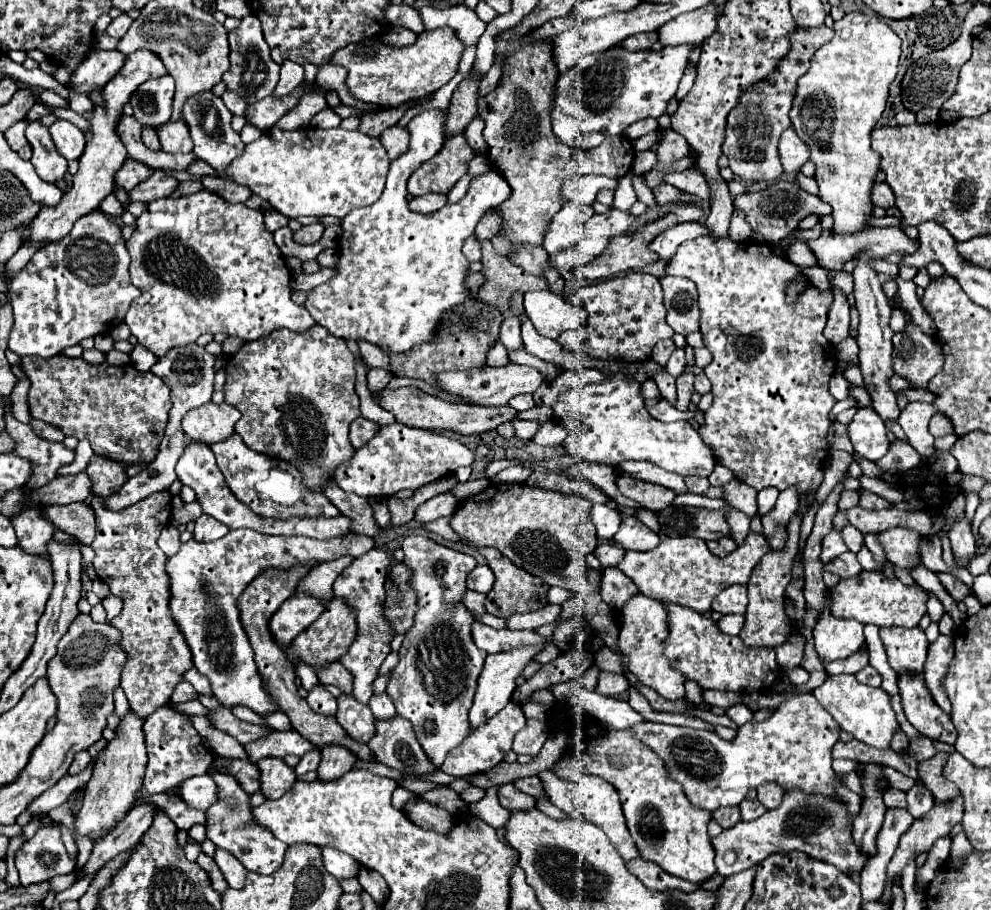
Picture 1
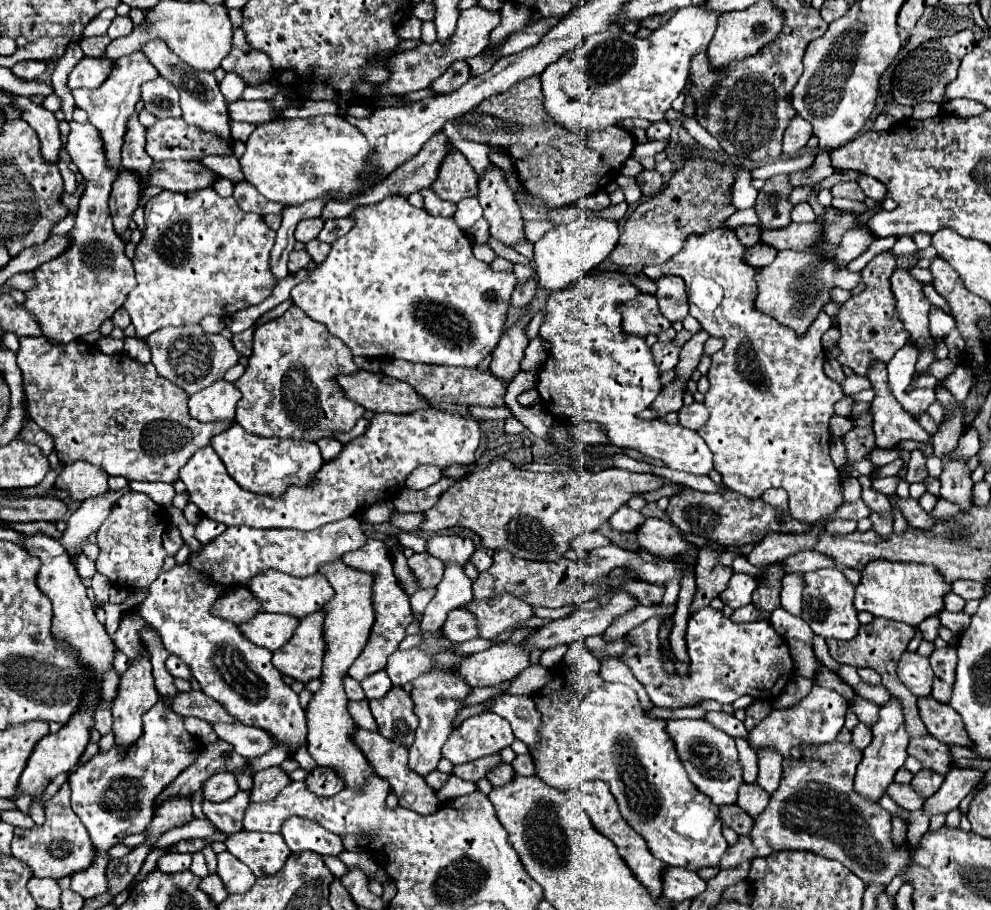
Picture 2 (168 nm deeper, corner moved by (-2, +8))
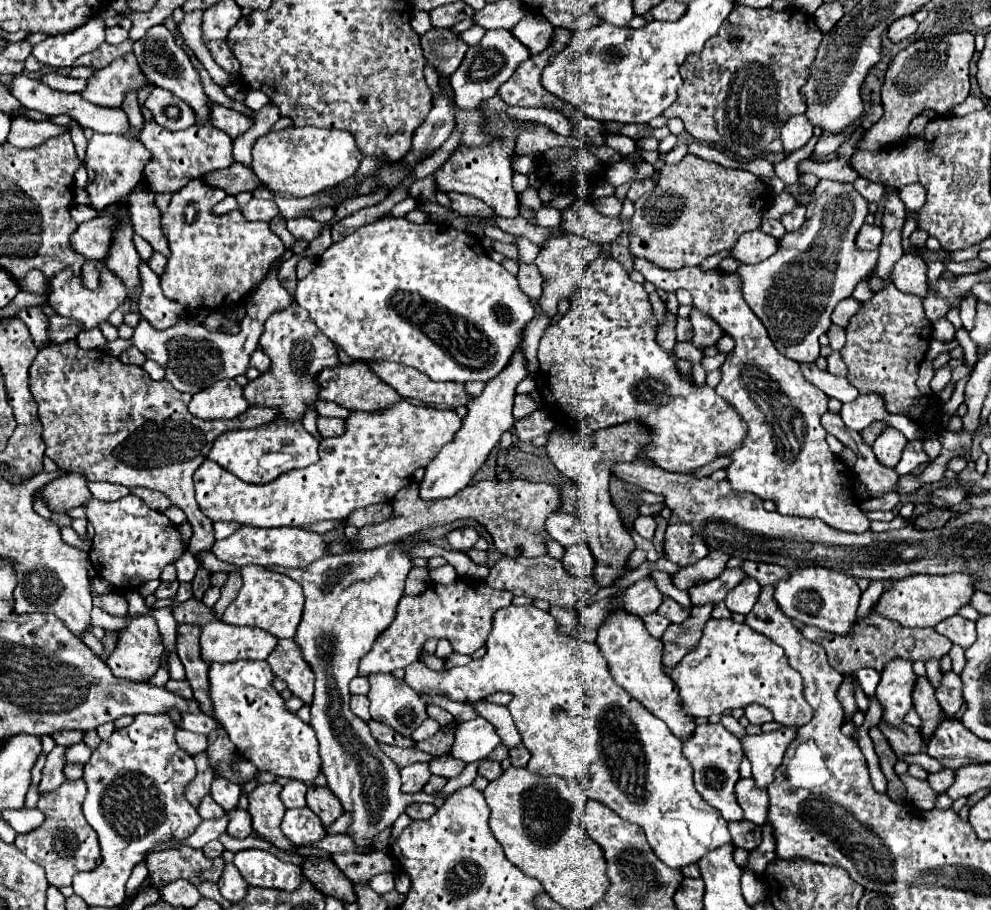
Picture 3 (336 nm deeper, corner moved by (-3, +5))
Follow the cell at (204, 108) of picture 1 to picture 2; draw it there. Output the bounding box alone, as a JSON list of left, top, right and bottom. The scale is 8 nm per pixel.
[142,40,232,142]

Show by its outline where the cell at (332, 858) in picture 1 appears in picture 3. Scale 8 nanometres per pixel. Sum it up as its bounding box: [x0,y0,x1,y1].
[281,807,325,845]

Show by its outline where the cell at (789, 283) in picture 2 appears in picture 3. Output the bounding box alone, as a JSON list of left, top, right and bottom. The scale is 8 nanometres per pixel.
[737,179,877,363]

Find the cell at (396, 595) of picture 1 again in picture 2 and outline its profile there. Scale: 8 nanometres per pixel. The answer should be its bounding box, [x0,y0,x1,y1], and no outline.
[408,554,444,590]

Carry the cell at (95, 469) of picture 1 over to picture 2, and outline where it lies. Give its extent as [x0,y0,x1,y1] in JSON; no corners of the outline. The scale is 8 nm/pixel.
[56,460,108,500]

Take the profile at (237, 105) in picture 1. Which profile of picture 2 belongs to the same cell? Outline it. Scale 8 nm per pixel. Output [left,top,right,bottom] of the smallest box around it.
[220,74,246,102]

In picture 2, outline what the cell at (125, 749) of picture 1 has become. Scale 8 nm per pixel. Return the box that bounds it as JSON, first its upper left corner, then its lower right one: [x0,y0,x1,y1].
[112,654,158,752]

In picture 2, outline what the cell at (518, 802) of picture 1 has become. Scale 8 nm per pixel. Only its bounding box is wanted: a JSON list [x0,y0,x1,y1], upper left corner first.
[486,764,514,788]

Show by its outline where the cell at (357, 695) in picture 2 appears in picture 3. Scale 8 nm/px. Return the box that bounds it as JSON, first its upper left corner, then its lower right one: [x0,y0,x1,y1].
[351,695,371,721]

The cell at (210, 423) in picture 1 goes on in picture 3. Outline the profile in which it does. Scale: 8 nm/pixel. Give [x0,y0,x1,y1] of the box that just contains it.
[189,379,251,419]

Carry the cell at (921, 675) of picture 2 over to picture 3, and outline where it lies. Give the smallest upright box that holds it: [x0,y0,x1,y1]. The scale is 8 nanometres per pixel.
[913,677,941,743]

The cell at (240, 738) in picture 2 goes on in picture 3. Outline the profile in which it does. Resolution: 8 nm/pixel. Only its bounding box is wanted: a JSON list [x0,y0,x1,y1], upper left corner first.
[177,713,219,735]

